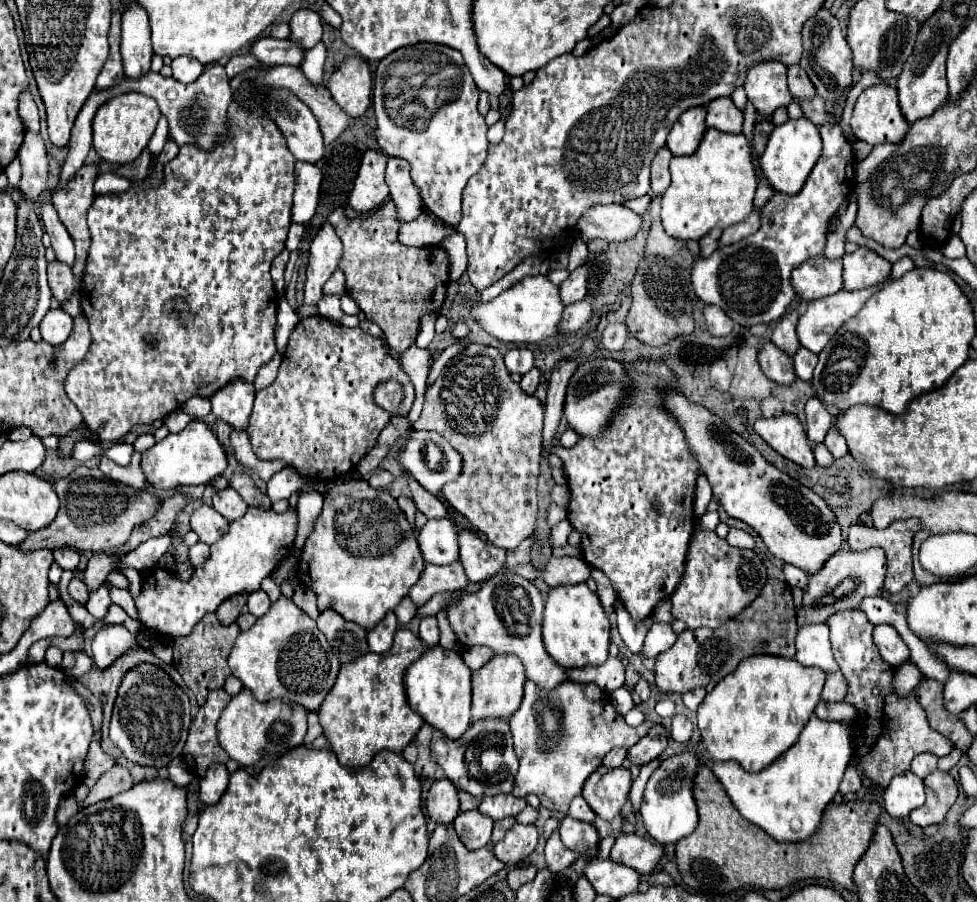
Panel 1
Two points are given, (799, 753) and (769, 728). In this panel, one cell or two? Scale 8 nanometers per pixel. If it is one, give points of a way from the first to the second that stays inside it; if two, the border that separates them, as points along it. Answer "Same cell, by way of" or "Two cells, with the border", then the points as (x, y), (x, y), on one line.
Two cells, with the border (759, 771), (770, 767), (771, 763), (774, 763), (787, 749), (790, 749), (799, 741), (801, 731), (814, 714)

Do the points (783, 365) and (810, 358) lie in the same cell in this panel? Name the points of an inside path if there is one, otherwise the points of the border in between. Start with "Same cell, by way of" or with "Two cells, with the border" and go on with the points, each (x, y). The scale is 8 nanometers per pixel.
Two cells, with the border (793, 358), (795, 373), (798, 378)

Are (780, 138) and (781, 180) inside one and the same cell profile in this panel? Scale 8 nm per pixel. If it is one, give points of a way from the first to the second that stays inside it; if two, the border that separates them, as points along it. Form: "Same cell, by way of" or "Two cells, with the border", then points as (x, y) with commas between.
Same cell, by way of (783, 178)

